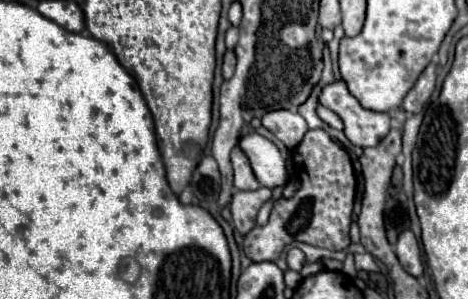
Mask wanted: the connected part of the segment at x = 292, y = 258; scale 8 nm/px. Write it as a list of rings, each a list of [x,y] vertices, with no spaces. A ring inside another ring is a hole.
[[[291,247],[289,253],[287,253],[287,265],[289,265],[289,269],[293,269],[293,271],[301,271],[303,263],[305,263],[305,255],[303,255],[303,251],[297,249],[297,247]]]

